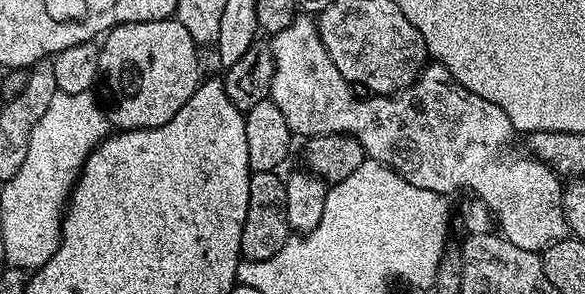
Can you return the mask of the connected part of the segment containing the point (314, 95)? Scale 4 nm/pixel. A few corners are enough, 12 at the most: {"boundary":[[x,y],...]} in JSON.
{"boundary":[[296,16],[270,38],[292,134],[346,133],[413,187],[487,204],[513,247],[568,240],[560,174],[428,64],[367,95]]}

